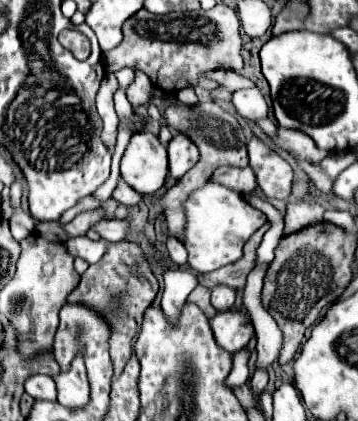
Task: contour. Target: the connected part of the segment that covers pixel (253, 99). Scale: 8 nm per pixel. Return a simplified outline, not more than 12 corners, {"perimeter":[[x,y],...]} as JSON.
{"perimeter":[[259,88],[233,94],[233,106],[243,118],[267,118],[267,102]]}

